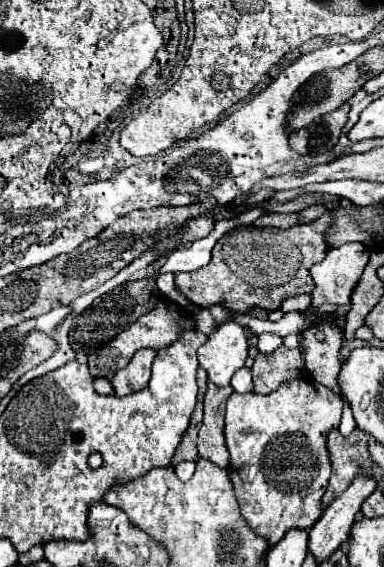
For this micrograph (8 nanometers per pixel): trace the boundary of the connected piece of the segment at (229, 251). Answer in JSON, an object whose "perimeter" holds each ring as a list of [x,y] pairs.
{"perimeter":[[[323,214],[319,220],[309,224],[297,224],[289,230],[279,228],[255,228],[255,226],[239,226],[219,238],[219,242],[213,248],[211,262],[195,272],[179,272],[175,274],[175,288],[193,304],[207,308],[213,304],[219,304],[233,314],[247,314],[253,308],[261,308],[267,312],[279,310],[281,302],[289,296],[309,294],[313,288],[313,280],[309,276],[309,268],[317,262],[321,262],[327,254],[327,244],[323,240],[323,232],[331,226],[331,214]]]}

